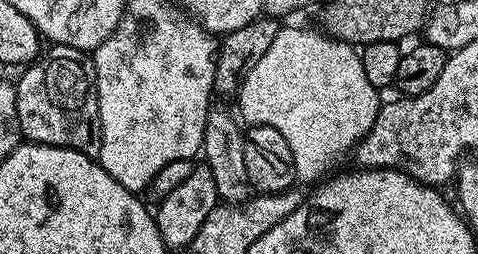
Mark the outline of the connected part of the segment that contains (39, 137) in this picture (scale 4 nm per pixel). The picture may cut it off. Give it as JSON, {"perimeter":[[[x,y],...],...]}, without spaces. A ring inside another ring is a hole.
{"perimeter":[[[54,45],[49,49],[50,52],[47,50],[35,59],[16,79],[16,113],[23,136],[32,143],[67,147],[91,157],[97,156],[102,144],[102,122],[98,112],[98,80],[94,77],[93,58],[74,47]]]}

